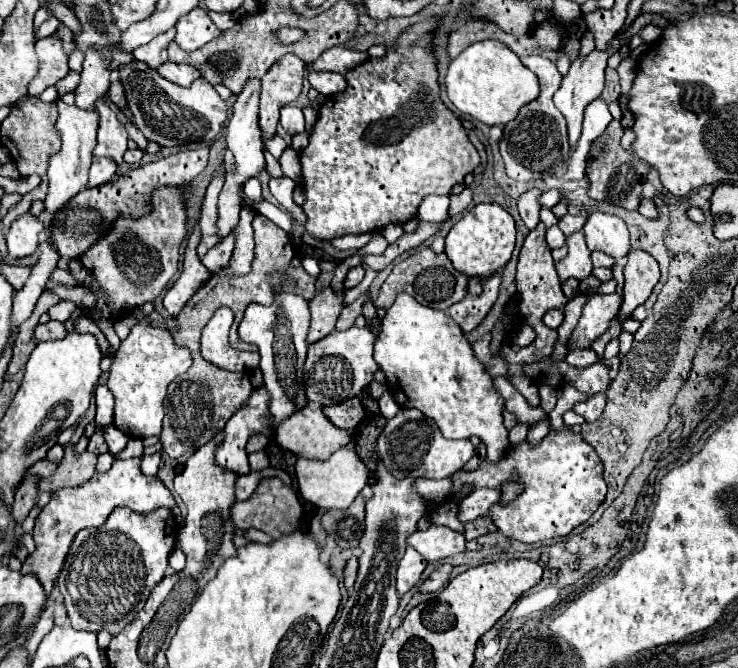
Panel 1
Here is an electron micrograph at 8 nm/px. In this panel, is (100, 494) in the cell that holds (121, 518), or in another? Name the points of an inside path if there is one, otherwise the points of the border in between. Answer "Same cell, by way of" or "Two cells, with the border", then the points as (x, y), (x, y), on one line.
Two cells, with the border (80, 531), (87, 528), (100, 528), (105, 524), (111, 512), (120, 507), (130, 508), (139, 514), (150, 514), (160, 508)

